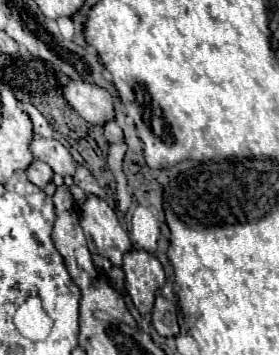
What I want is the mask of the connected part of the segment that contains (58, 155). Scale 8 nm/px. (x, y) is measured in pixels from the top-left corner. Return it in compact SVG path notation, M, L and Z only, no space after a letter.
M36 135L30 149L36 159L48 163L54 169L54 173L58 173L62 177L72 177L78 167L78 163L72 159L70 151L56 139L42 139Z

